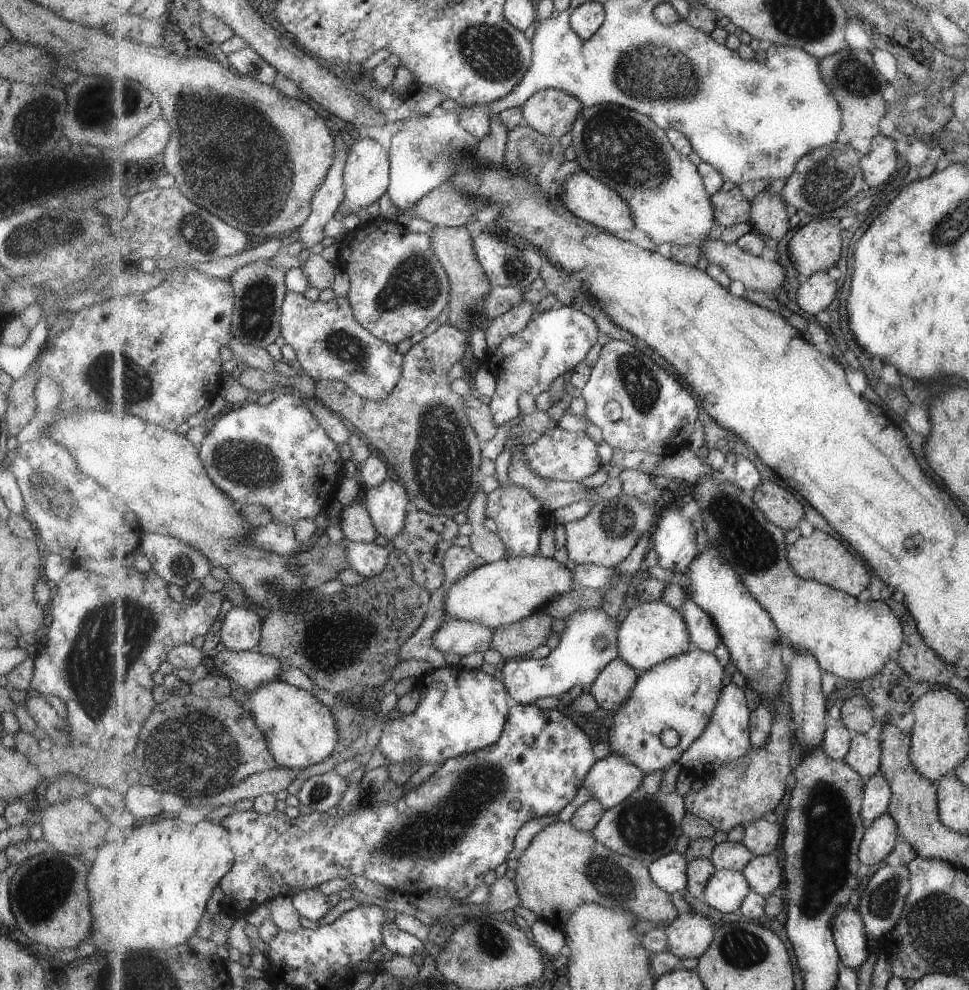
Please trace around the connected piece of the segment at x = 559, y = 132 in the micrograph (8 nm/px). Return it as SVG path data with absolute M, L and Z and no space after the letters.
M559 89L539 91L522 106L529 126L550 140L569 134L583 109L577 97Z

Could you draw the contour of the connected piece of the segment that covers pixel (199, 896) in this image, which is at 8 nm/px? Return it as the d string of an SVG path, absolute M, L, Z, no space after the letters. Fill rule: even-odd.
M151 822L128 824L127 835L107 841L95 849L95 858L87 874L87 894L91 913L91 930L84 946L97 951L125 952L139 950L169 950L181 947L197 932L207 902L222 878L233 868L235 857L230 833L221 823L201 822L195 828L181 830L181 836L167 836L167 832L177 834L177 822Z

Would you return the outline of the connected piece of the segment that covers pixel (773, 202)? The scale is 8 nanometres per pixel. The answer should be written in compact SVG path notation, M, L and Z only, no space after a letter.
M762 190L754 197L751 206L751 229L777 241L791 230L789 216L792 208L786 203L781 192L772 194L771 191Z

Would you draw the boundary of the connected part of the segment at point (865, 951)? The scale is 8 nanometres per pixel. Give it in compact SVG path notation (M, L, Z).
M854 904L838 912L833 930L842 964L859 972L869 958L870 947L866 924Z

